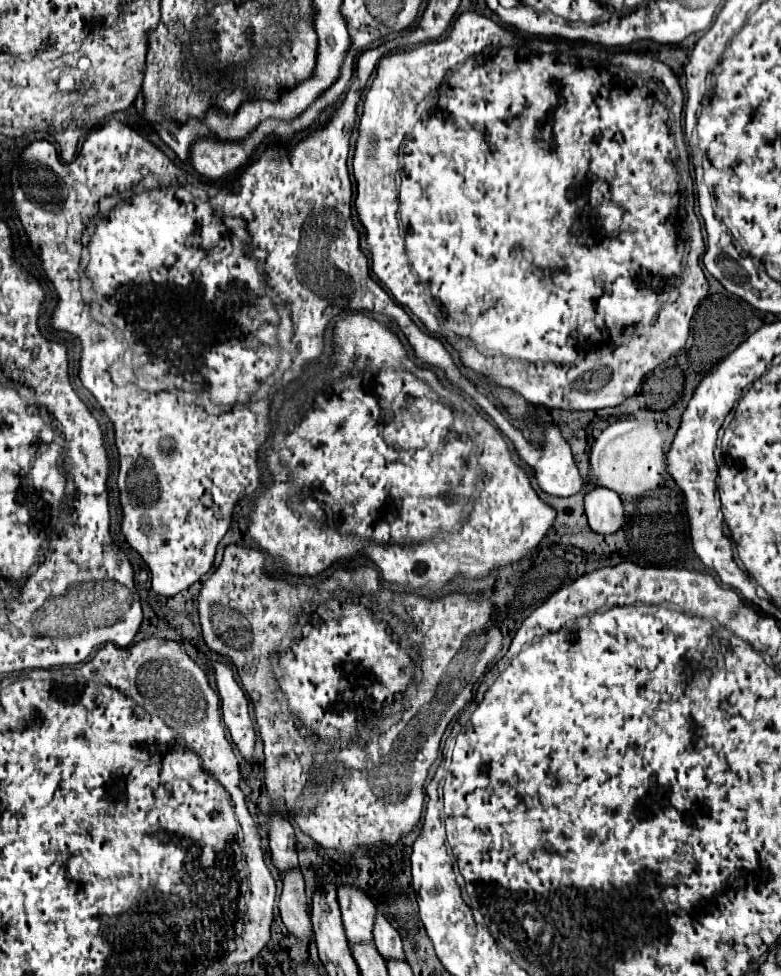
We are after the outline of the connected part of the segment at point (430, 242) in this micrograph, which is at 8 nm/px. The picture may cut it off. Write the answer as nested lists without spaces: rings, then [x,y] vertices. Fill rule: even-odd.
[[[473,10],[459,14],[445,40],[385,56],[365,94],[353,174],[357,182],[355,210],[365,228],[371,270],[389,288],[393,298],[425,324],[428,332],[441,334],[455,346],[463,366],[481,372],[497,386],[519,392],[531,404],[559,410],[581,412],[619,406],[629,396],[635,396],[649,372],[665,364],[685,346],[695,308],[709,292],[701,266],[705,252],[701,224],[697,216],[687,217],[685,208],[685,194],[689,191],[684,189],[693,189],[694,200],[695,192],[689,172],[690,154],[679,120],[683,107],[684,95],[677,76],[669,66],[649,54],[639,56],[625,52],[625,56],[609,56],[591,44],[569,42],[565,52],[565,48],[557,44],[501,28],[491,18]],[[627,62],[641,62],[641,72],[635,72]],[[493,92],[497,92],[497,100],[501,100],[501,108],[497,108],[497,124],[501,124],[501,128],[497,128],[497,132],[493,132]],[[493,156],[497,156],[497,172],[501,172],[497,180],[493,180]]]

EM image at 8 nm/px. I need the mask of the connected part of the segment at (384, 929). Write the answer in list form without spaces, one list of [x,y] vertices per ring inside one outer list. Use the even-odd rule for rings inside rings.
[[[377,912],[375,946],[377,946],[377,952],[381,952],[385,960],[405,960],[399,932],[385,920],[385,916],[381,916],[381,912]]]

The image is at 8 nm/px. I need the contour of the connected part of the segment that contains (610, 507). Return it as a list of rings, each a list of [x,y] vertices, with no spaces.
[[[603,486],[585,494],[585,514],[589,518],[589,526],[599,534],[613,534],[623,526],[621,498]]]

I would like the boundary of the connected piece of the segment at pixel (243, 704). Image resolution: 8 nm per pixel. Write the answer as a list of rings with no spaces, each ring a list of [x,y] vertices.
[[[227,664],[215,666],[215,682],[221,696],[223,722],[231,734],[231,742],[241,752],[241,756],[249,762],[255,750],[255,728],[249,718],[249,700],[241,686],[235,682],[233,672]]]

